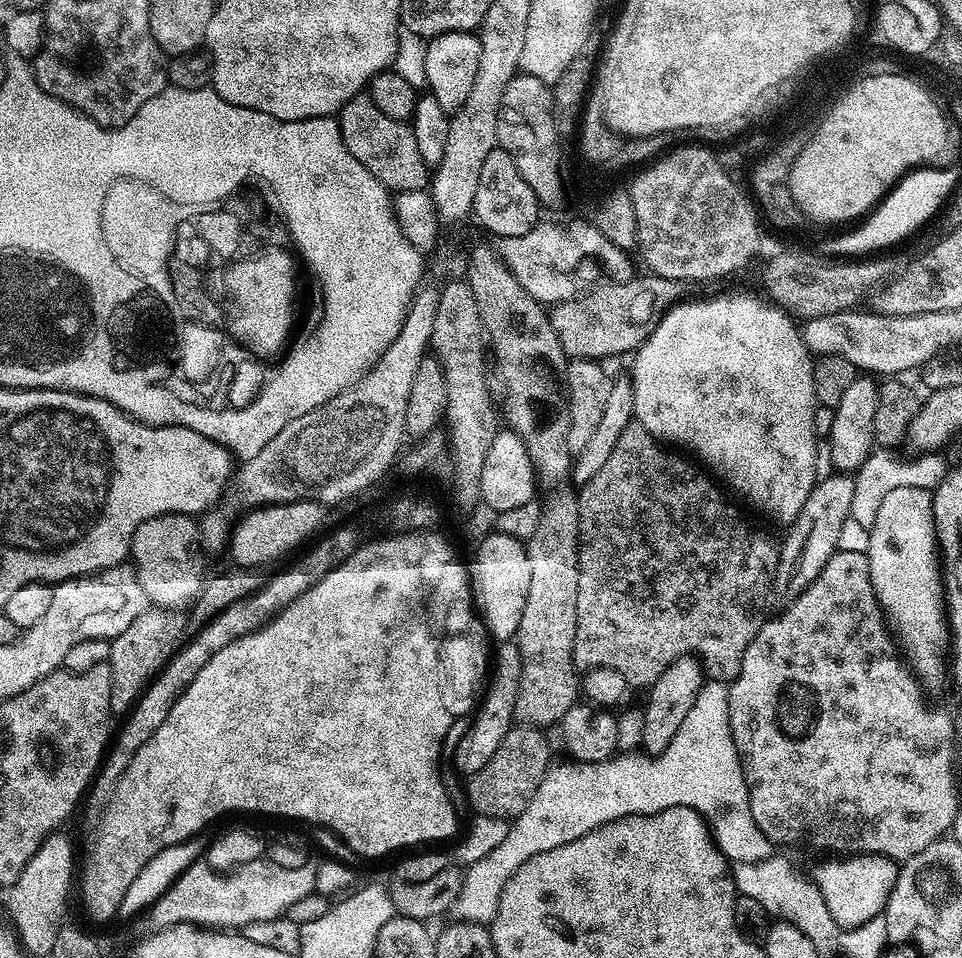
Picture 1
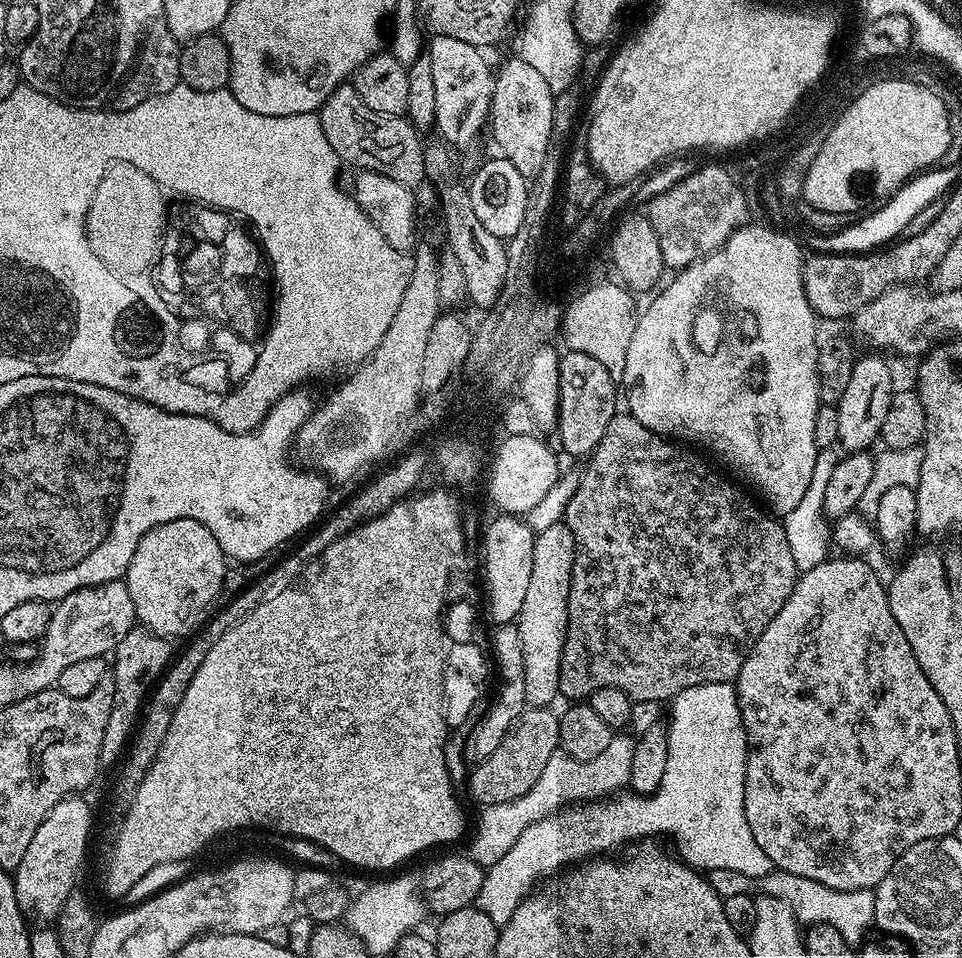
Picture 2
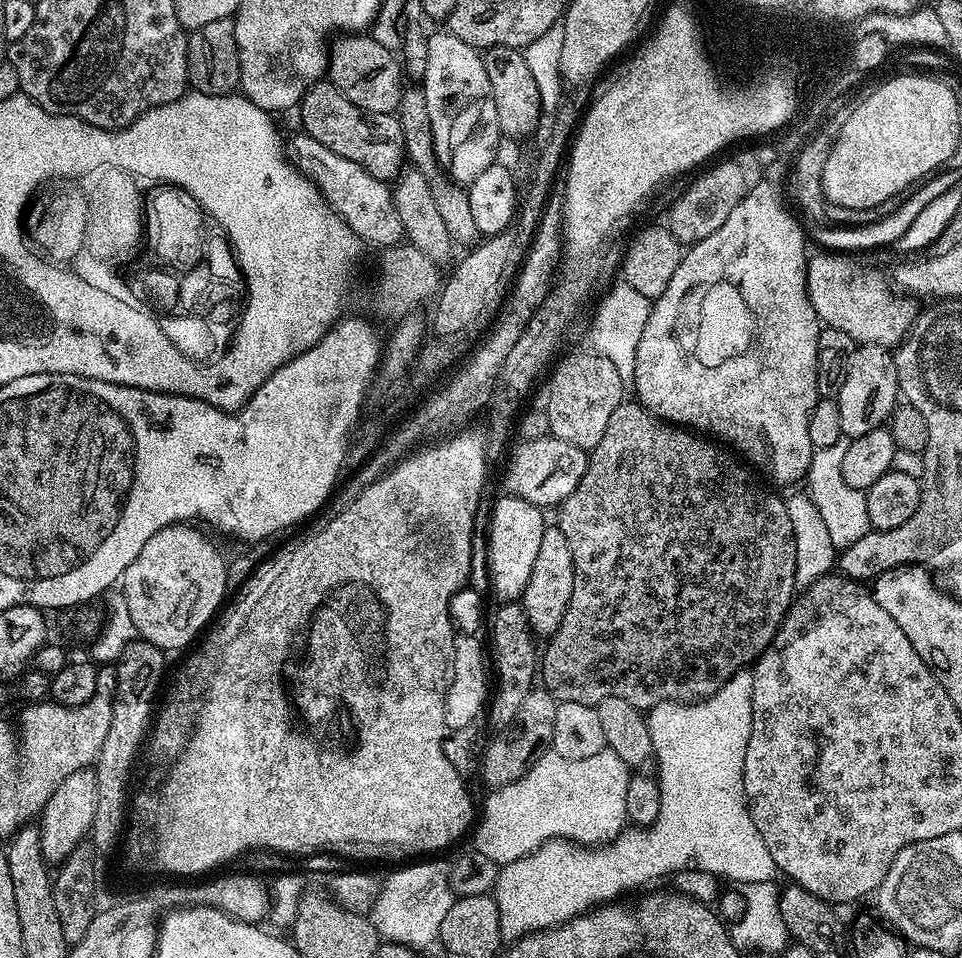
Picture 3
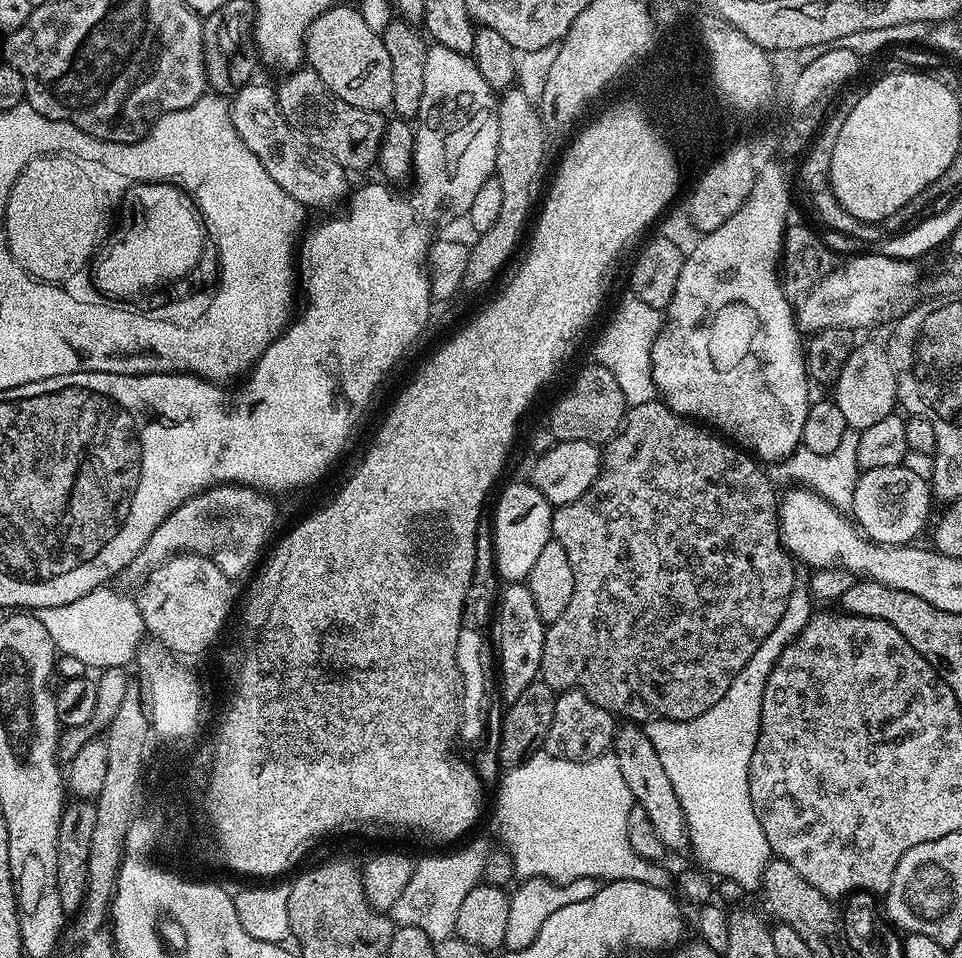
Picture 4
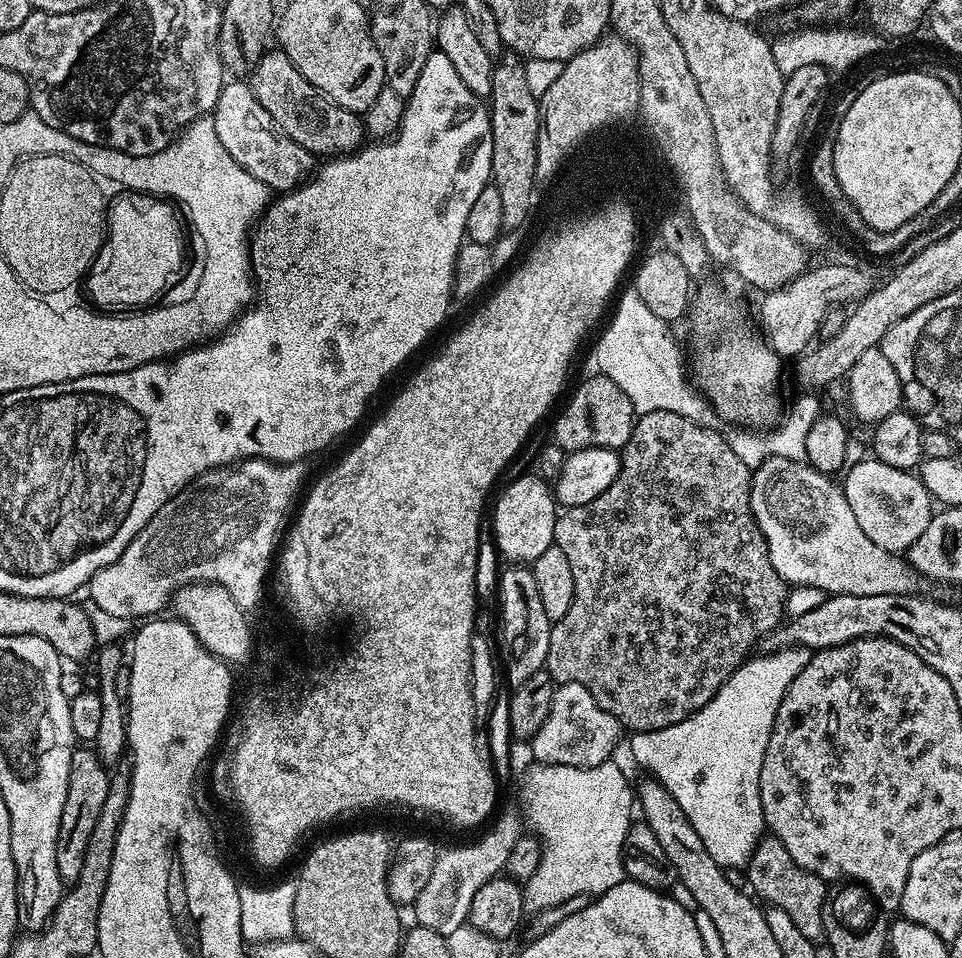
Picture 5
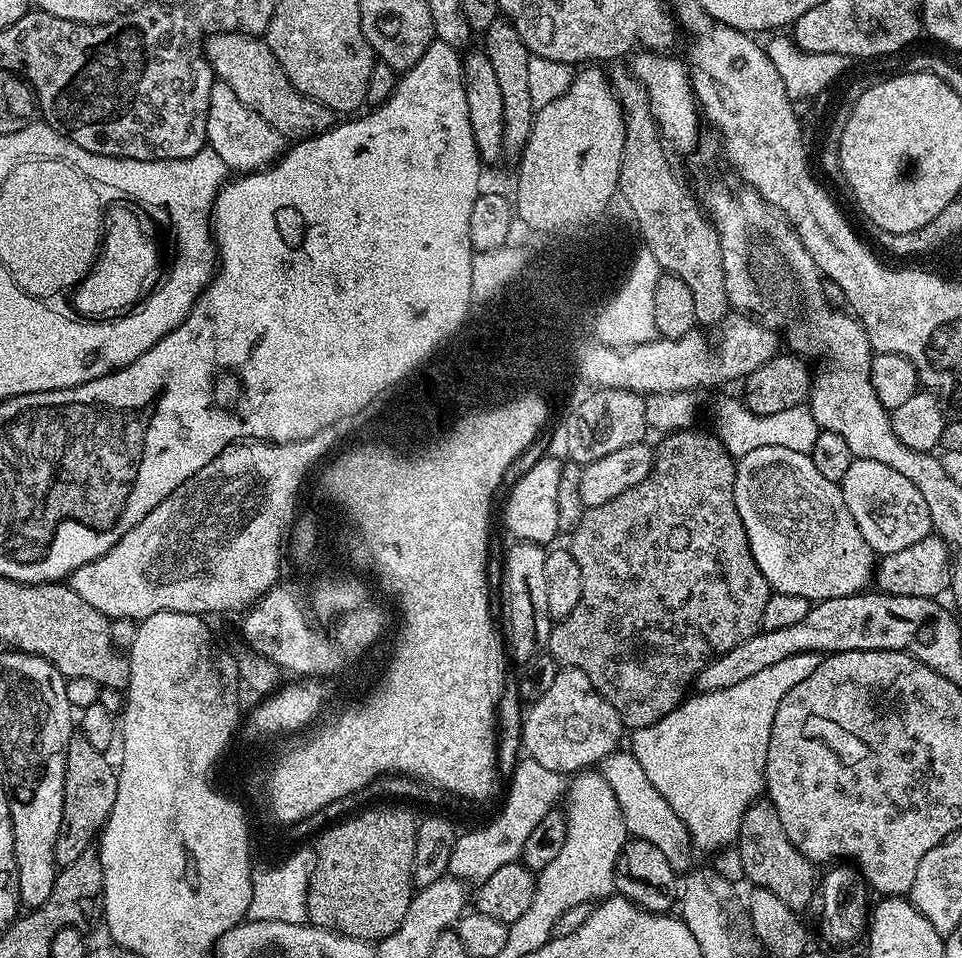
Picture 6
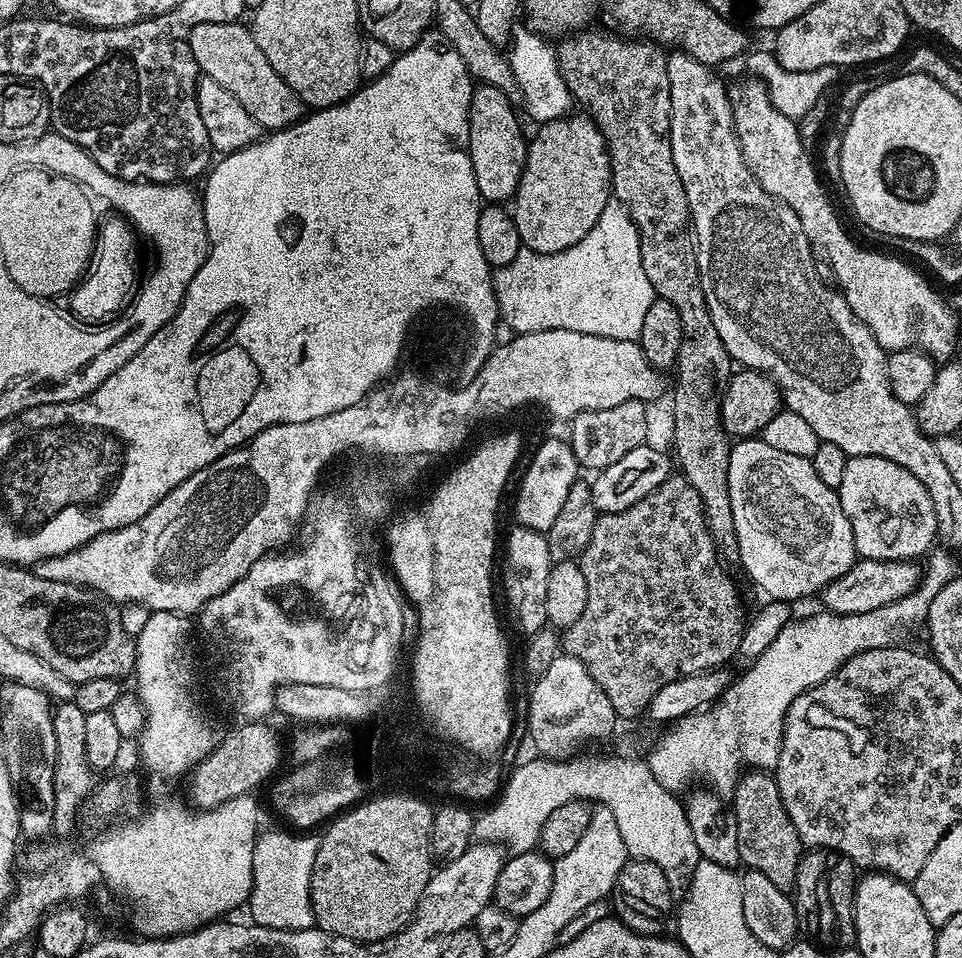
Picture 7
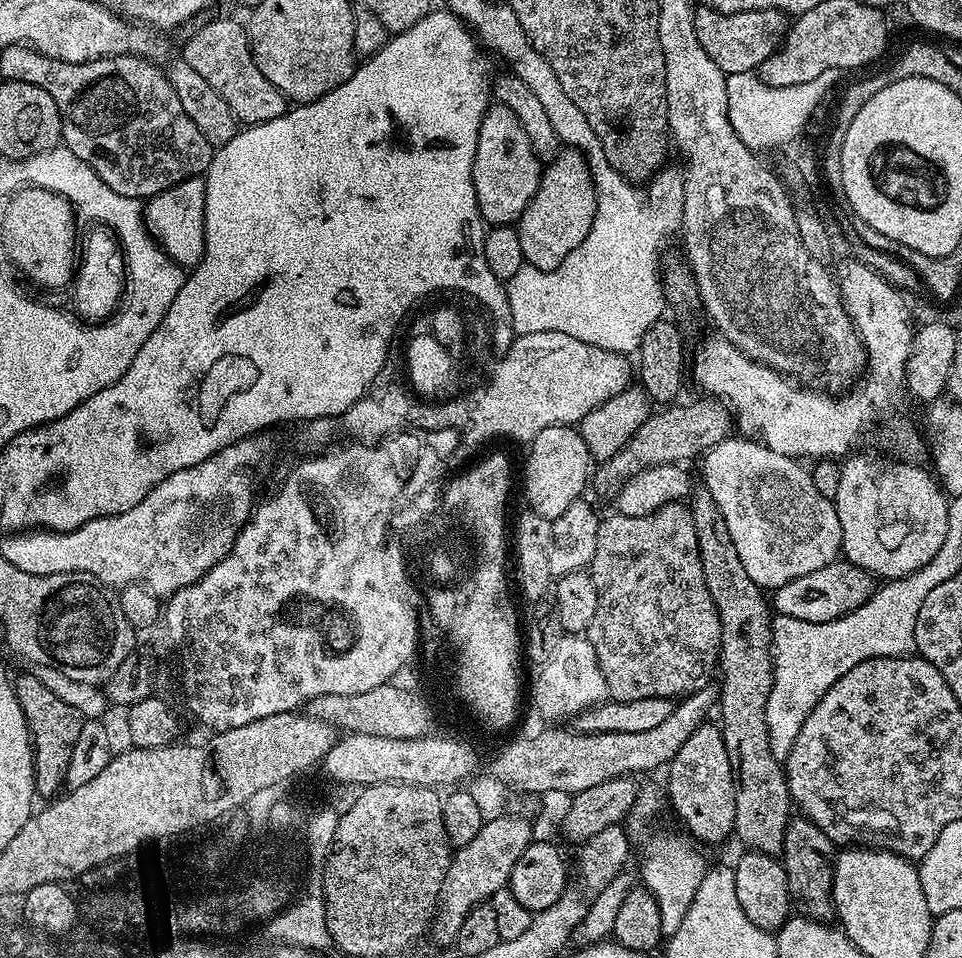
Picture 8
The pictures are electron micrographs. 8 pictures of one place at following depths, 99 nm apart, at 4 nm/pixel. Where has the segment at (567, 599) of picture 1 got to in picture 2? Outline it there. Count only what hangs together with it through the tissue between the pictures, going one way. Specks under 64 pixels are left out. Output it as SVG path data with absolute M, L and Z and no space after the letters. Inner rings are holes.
M561 522L559 524L555 524L554 526L550 526L550 530L542 530L541 532L535 533L536 541L534 542L534 562L530 566L530 582L528 583L526 589L526 599L522 601L522 610L516 615L516 619L514 621L516 625L516 629L518 630L518 635L522 638L522 659L526 666L526 705L534 707L534 708L546 708L549 707L553 702L552 699L557 699L560 696L560 659L562 658L562 654L564 653L564 643L566 642L566 630L568 629L568 607L570 606L570 582L572 581L572 571L574 570L574 554L576 553L576 543L574 542L574 534L568 528L567 524Z

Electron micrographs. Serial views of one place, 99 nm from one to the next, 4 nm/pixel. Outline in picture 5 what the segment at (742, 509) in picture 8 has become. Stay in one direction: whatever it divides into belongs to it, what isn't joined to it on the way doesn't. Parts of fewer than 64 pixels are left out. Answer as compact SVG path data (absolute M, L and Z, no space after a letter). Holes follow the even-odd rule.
M771 456L754 469L750 486L750 510L757 526L762 530L764 541L768 547L768 557L778 570L778 574L789 585L818 586L826 594L845 596L846 594L898 594L910 596L921 591L922 577L913 570L903 555L882 550L882 546L874 546L862 526L858 526L858 518L854 518L854 510L850 510L850 502L846 502L844 489L836 484L831 475L819 472L803 460L791 460L781 456Z

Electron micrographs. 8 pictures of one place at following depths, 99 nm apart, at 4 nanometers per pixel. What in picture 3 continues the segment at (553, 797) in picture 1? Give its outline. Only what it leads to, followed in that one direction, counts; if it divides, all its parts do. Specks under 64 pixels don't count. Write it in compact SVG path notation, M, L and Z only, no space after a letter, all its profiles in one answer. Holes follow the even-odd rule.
M745 670L743 672L739 672L738 674L734 674L725 682L714 693L713 696L708 697L707 700L698 700L695 702L677 702L674 700L667 700L666 702L662 702L659 704L658 708L660 712L668 712L668 744L672 747L672 757L668 760L668 773L665 774L664 777L659 777L658 783L660 786L660 801L662 802L662 810L658 814L658 818L650 825L649 828L642 828L639 830L625 830L620 833L619 836L616 837L615 840L603 845L603 846L585 846L583 844L574 844L566 840L547 840L546 843L536 849L536 851L532 852L528 856L523 856L522 858L518 858L518 862L510 862L509 864L503 865L500 868L500 876L496 879L496 887L494 889L494 895L496 897L496 905L498 906L498 910L500 911L500 938L501 941L504 942L515 942L517 940L522 939L523 936L529 936L532 932L543 932L545 928L555 928L557 924L564 924L567 920L573 920L575 916L579 916L597 906L603 905L605 902L615 901L617 898L623 897L620 896L623 892L628 892L631 888L640 888L643 884L648 884L651 880L656 880L659 876L668 876L671 877L673 874L678 872L685 872L686 870L706 870L710 874L714 874L717 878L723 878L725 881L728 880L736 880L735 883L737 885L741 884L749 884L750 882L766 882L767 880L773 879L777 875L778 869L776 863L774 862L774 858L770 858L770 850L766 850L766 842L762 842L762 834L758 834L758 826L754 826L754 818L750 814L750 810L748 809L749 803L744 794L744 763L746 762L746 750L748 749L748 743L750 742L750 734L752 733L752 695L754 694L754 678L752 677L751 671Z

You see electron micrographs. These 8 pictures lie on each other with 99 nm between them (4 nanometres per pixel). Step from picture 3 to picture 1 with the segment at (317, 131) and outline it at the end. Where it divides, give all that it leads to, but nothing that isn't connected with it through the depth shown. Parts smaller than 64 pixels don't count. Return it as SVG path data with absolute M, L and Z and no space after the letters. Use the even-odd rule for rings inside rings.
M366 94L350 98L350 102L346 102L346 106L340 108L338 119L346 150L350 150L350 154L354 154L354 158L358 158L358 162L362 162L362 166L366 166L366 170L370 170L370 174L374 174L374 178L378 178L378 182L382 182L385 188L397 194L406 191L425 191L429 187L430 165L418 151L418 142L414 142L412 129L405 121L386 118L386 114L382 114L382 110L378 110L378 106L374 106L374 102Z

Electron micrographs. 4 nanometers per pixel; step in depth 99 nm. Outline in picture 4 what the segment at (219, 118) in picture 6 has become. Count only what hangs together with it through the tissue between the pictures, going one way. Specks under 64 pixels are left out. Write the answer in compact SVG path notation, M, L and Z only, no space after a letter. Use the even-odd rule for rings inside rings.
M253 82L246 84L233 95L230 104L230 115L232 125L237 130L239 137L246 143L250 151L255 154L262 166L266 167L266 172L270 174L270 178L281 186L295 201L304 208L330 208L338 202L343 203L349 195L347 169L344 169L338 162L334 162L332 158L324 152L314 147L299 131L286 122L285 116L280 112L277 104L276 94L272 86Z

